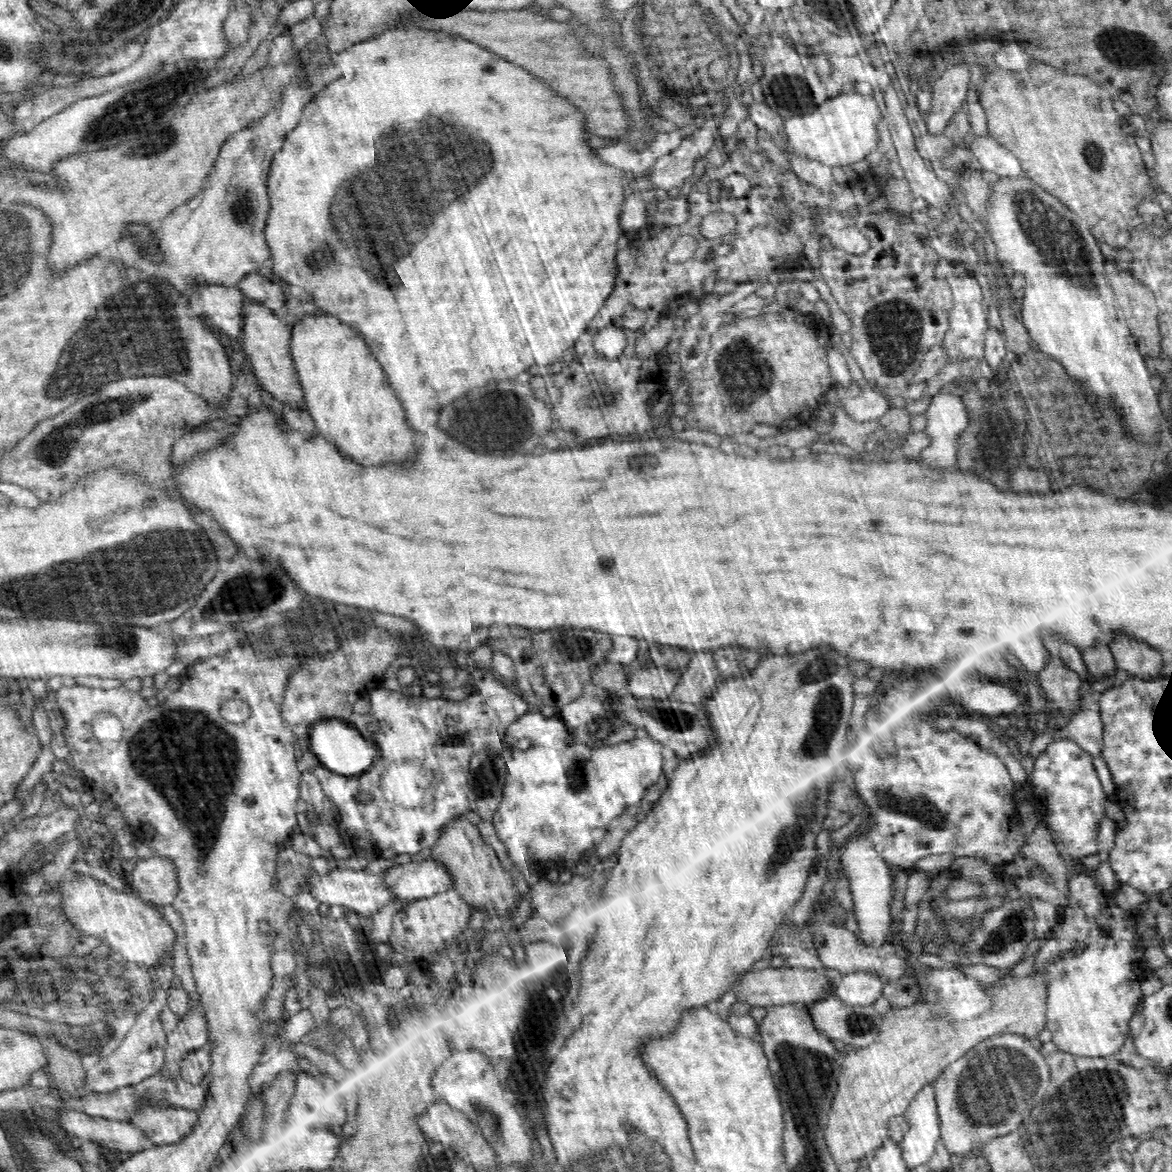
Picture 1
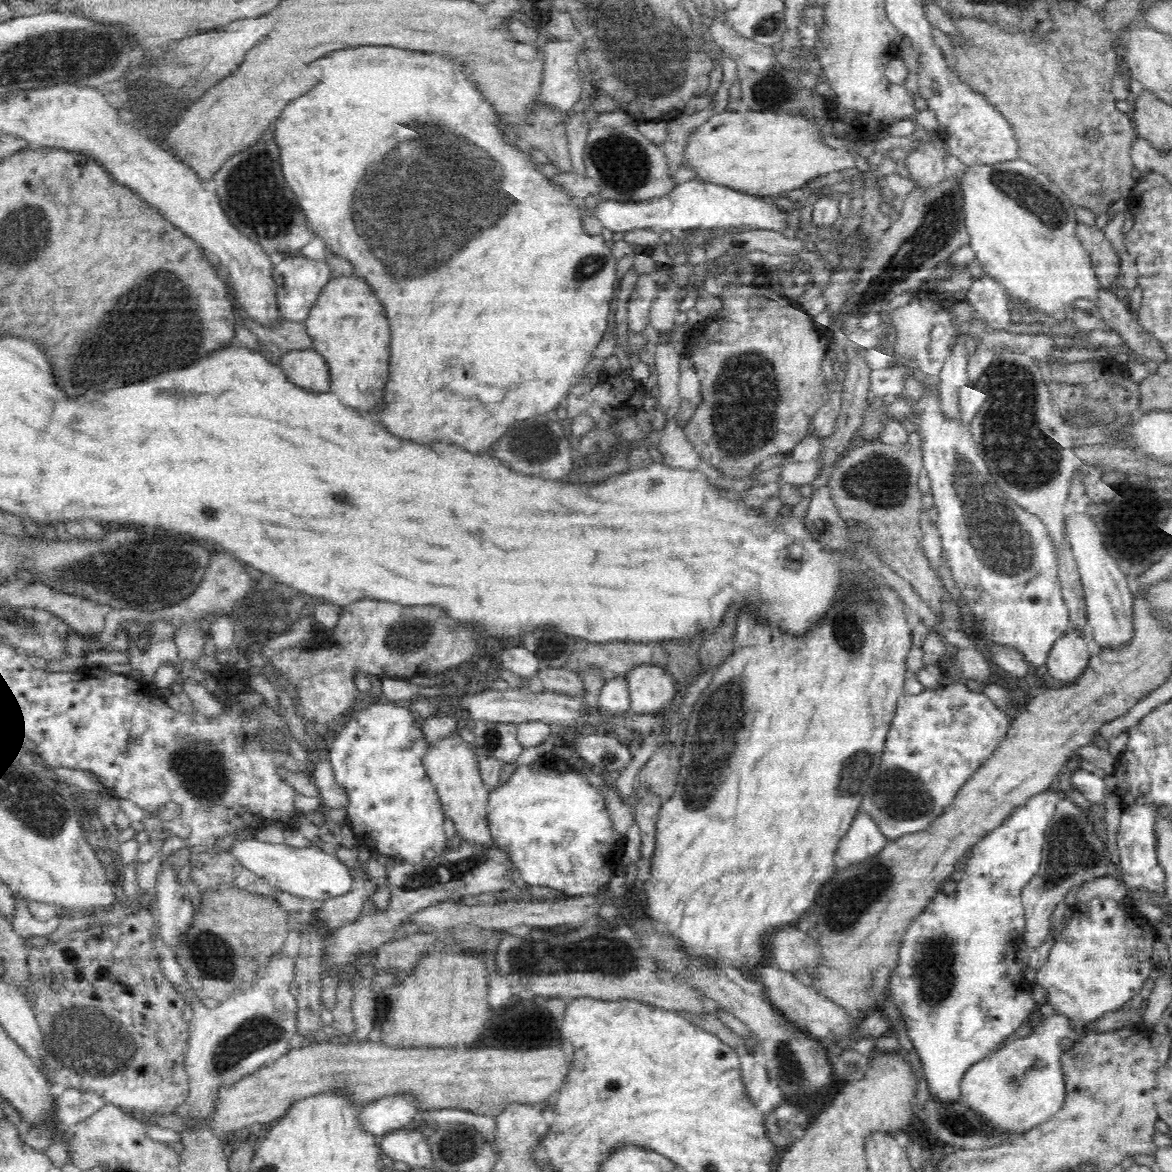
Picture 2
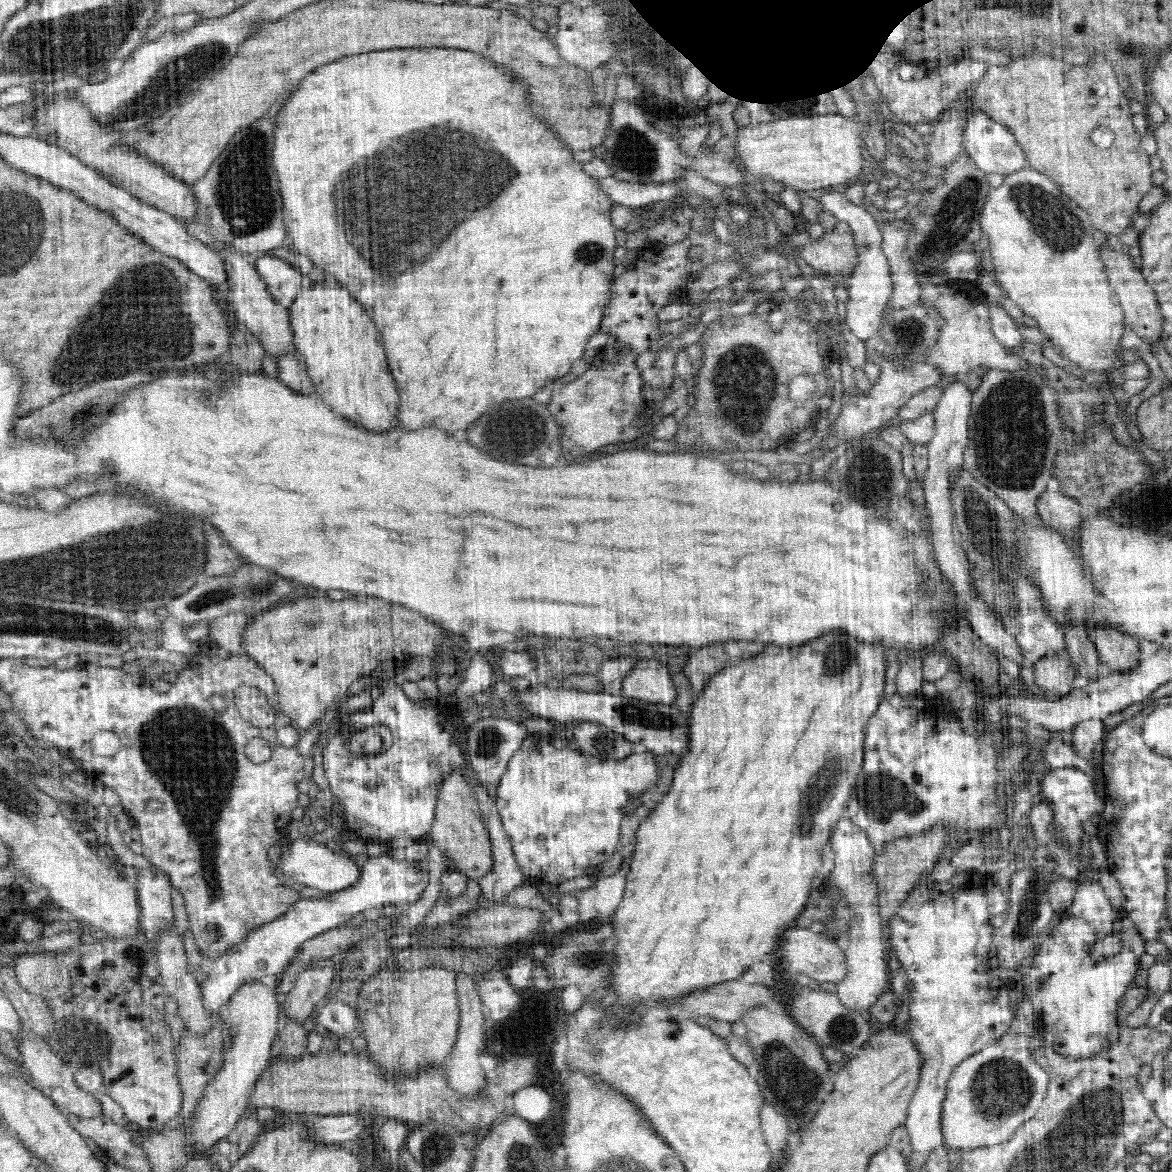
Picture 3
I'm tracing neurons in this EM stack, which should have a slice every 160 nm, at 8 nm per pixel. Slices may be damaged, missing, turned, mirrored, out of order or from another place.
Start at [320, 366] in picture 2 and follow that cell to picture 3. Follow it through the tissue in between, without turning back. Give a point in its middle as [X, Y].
[293, 374]

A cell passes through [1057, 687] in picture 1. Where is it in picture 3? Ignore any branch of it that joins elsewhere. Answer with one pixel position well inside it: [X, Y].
[1056, 677]

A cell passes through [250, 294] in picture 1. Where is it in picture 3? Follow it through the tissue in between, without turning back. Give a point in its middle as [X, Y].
[284, 282]

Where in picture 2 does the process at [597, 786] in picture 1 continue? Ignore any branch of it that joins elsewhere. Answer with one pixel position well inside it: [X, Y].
[548, 814]

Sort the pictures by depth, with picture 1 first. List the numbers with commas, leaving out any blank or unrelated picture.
1, 3, 2

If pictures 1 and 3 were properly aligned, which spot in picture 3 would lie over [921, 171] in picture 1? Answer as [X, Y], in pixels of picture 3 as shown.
[931, 178]

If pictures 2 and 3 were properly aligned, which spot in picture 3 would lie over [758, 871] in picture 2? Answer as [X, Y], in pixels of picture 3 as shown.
[747, 865]

